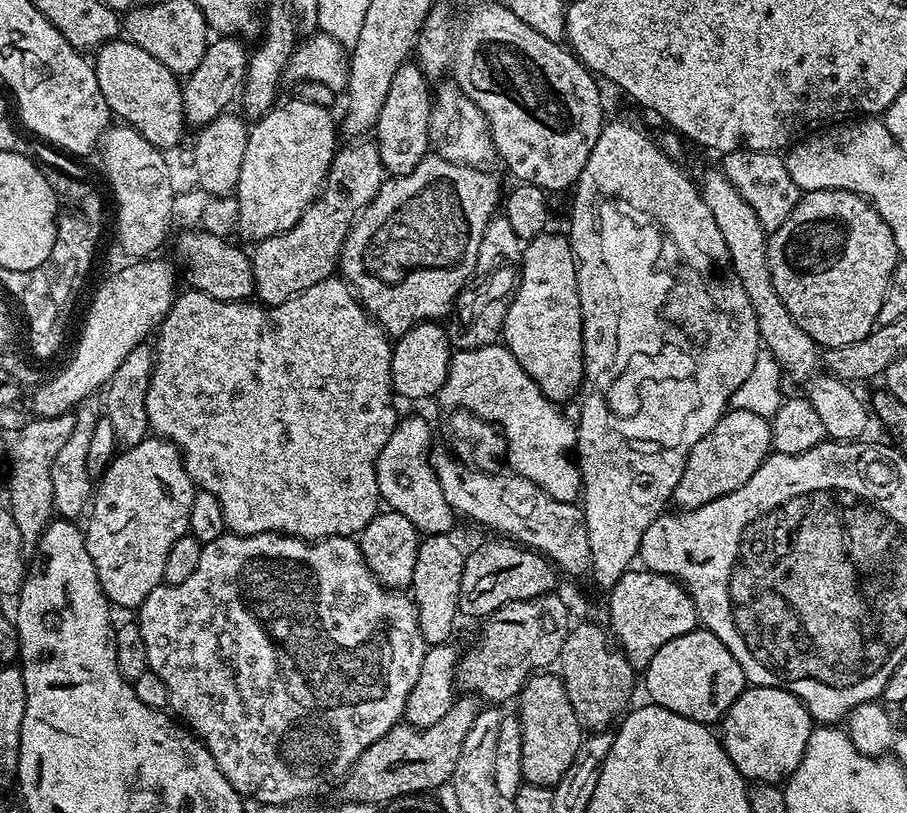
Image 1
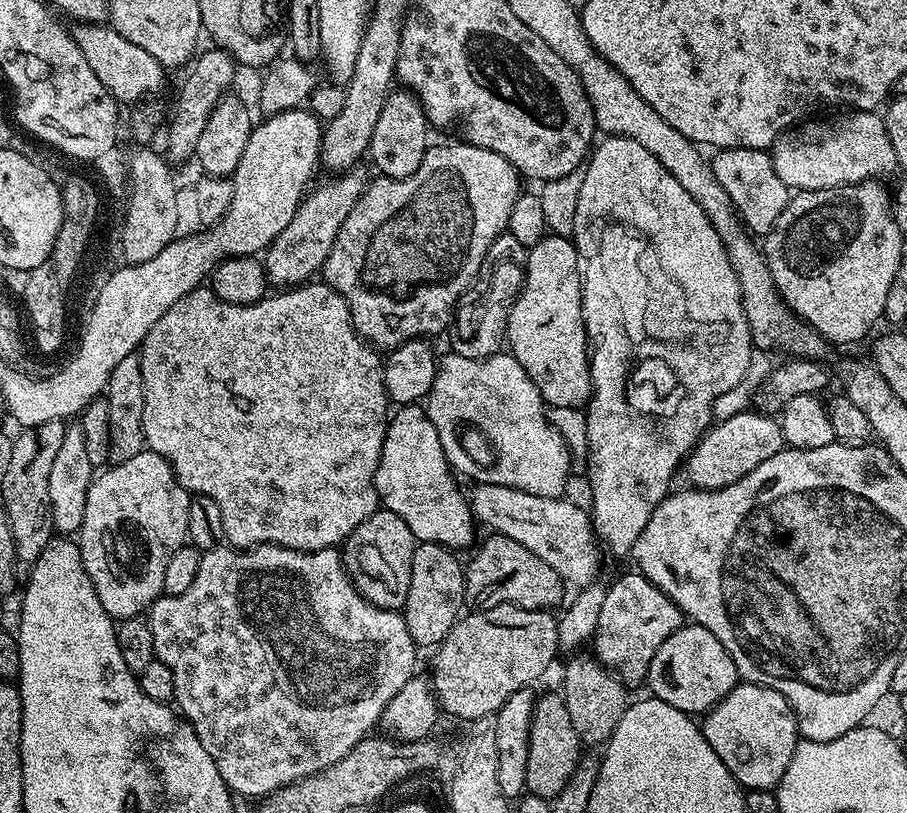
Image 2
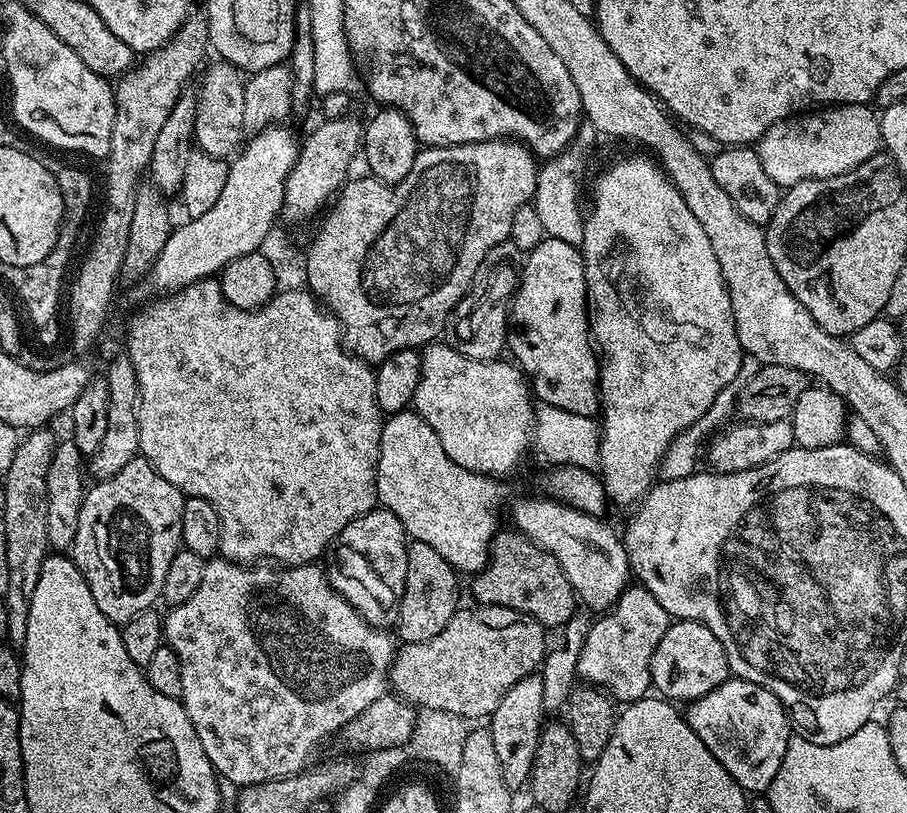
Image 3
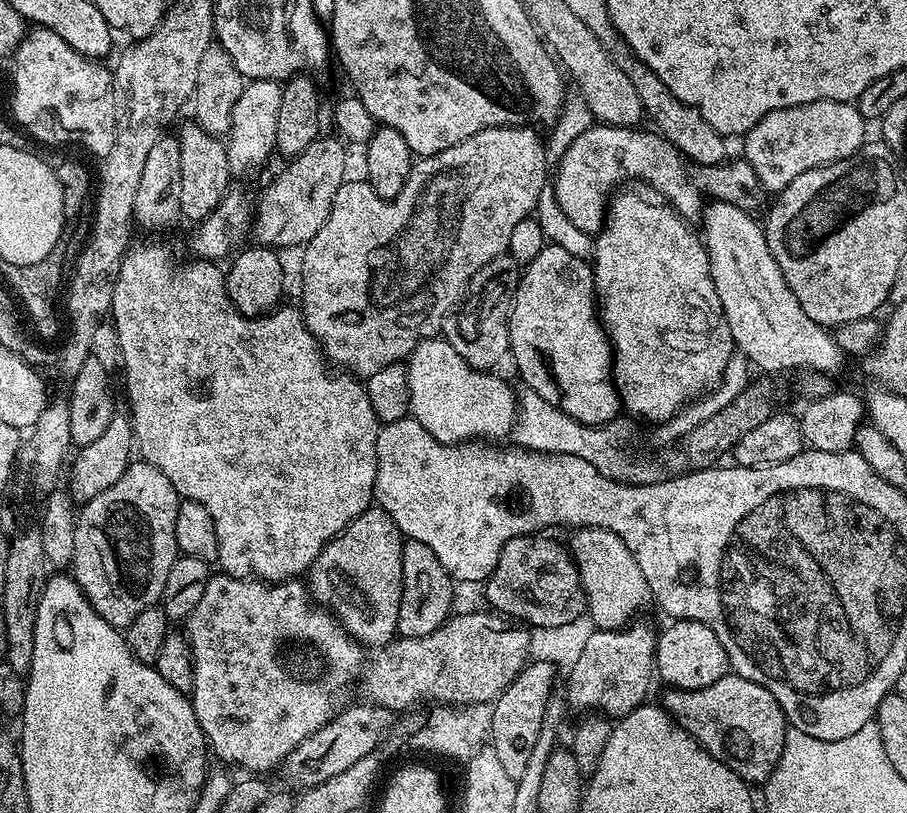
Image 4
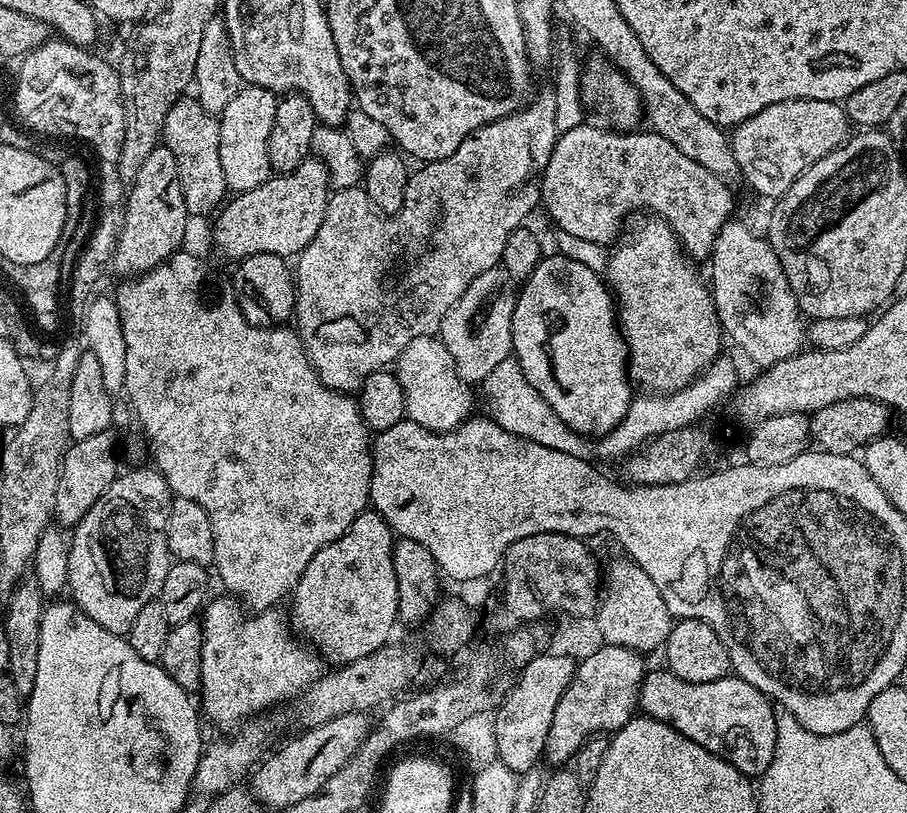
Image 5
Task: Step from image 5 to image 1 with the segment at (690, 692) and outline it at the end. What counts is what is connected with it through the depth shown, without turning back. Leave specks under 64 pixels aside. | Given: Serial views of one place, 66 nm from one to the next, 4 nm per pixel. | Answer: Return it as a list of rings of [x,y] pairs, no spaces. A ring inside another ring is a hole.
[[[748,686],[725,714],[718,735],[730,762],[734,762],[745,781],[779,785],[798,770],[813,727],[811,714],[794,694],[781,688]]]

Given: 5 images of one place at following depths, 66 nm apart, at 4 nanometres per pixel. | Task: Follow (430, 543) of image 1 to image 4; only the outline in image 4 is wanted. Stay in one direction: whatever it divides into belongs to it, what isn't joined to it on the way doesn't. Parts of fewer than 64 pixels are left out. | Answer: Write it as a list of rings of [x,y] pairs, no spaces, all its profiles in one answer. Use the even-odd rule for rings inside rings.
[[[405,539],[402,550],[402,602],[398,610],[397,633],[406,638],[422,638],[442,627],[453,611],[452,587],[454,581],[442,562],[438,562],[434,550],[430,550],[426,542]]]

